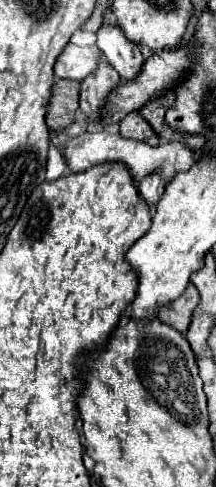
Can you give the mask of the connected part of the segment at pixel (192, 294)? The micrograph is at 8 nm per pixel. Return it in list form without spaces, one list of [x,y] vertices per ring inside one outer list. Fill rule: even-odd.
[[[190,285],[186,295],[182,295],[182,299],[176,299],[174,303],[162,307],[162,311],[158,313],[158,319],[178,329],[180,333],[186,333],[192,323],[192,313],[198,307],[198,303],[200,303],[200,293],[194,285]]]

